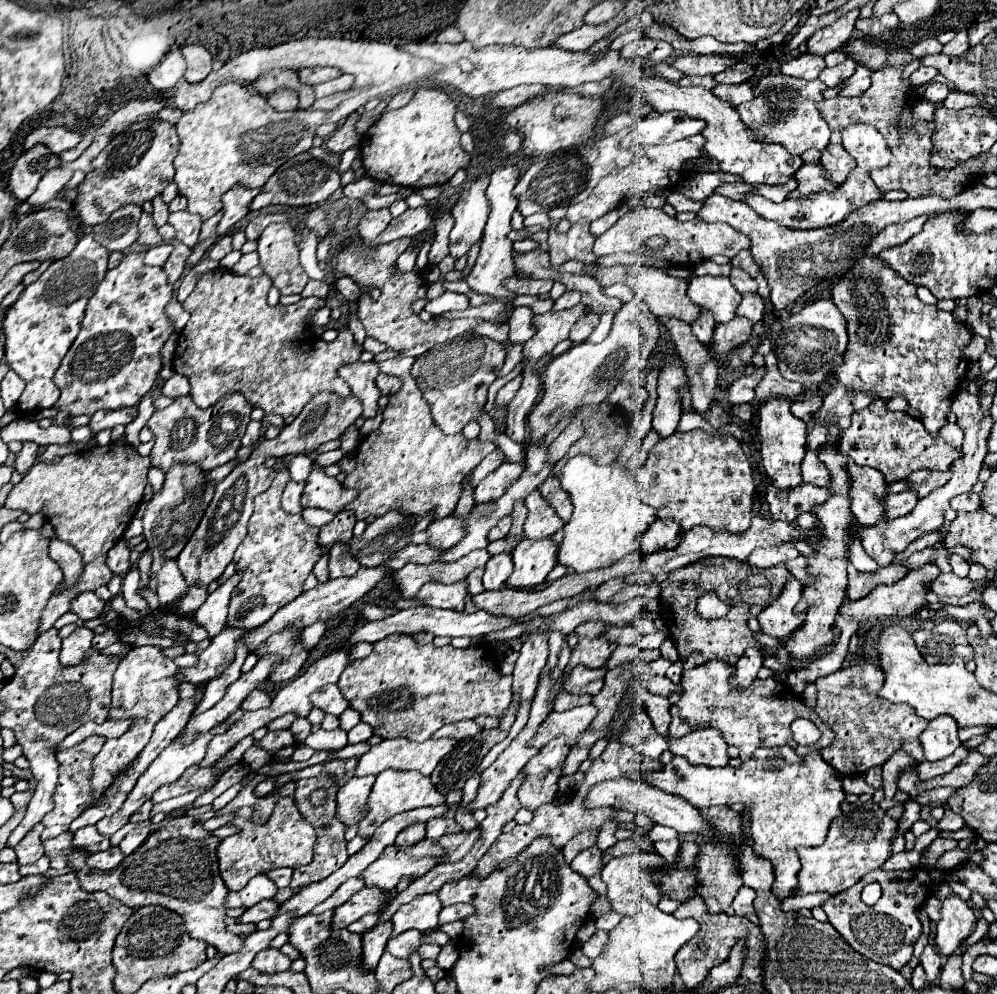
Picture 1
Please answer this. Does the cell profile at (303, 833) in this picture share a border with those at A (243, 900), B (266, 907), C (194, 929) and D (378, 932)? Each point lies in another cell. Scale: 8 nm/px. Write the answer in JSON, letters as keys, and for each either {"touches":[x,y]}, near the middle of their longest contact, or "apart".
{"A":{"touches":[247,882]},"B":"apart","C":{"touches":[219,868]},"D":"apart"}

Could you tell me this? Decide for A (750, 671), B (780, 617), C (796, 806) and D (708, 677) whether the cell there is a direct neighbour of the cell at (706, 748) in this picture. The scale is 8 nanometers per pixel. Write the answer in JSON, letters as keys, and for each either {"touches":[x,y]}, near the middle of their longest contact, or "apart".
{"A":"apart","B":"apart","C":{"touches":[699,765]},"D":{"touches":[721,733]}}

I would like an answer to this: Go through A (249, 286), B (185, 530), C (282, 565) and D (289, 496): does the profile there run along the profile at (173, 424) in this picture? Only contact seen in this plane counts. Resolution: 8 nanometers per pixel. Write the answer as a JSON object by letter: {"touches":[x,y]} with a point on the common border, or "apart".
{"A":{"touches":[220,399]},"B":{"touches":[188,461]},"C":"apart","D":"apart"}

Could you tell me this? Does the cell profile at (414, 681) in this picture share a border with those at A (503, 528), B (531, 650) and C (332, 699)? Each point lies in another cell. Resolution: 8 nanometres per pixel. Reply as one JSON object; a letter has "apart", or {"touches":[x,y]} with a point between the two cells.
{"A":"apart","B":{"touches":[511,687]},"C":{"touches":[342,695]}}

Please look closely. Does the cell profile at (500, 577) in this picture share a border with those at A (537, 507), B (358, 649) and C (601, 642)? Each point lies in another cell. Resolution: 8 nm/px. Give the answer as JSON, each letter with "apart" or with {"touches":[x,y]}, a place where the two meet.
{"A":"apart","B":"apart","C":"apart"}

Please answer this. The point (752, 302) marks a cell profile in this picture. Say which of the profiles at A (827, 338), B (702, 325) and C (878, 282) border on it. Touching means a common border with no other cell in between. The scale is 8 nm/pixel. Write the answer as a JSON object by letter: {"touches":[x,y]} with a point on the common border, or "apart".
{"A":"apart","B":"apart","C":"apart"}

